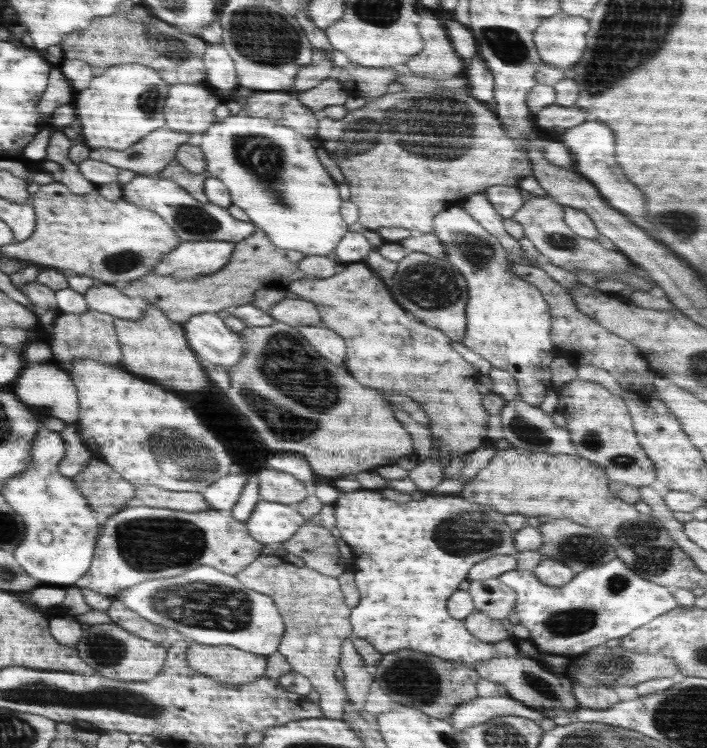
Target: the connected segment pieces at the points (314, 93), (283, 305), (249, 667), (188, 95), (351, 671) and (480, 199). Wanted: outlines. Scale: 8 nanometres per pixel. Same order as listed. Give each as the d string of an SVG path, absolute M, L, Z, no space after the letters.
M332 78L322 80L316 88L306 90L306 92L298 92L298 100L308 106L312 112L318 112L326 106L336 106L336 104L344 104L346 102L346 92L340 88L340 84Z
M284 299L266 310L274 320L290 326L320 325L321 316L312 302L304 299Z
M192 644L186 651L186 664L225 685L243 685L262 677L266 656L256 656L227 645Z
M202 84L169 85L164 106L165 127L180 133L202 134L212 126L212 110L218 106L218 98Z
M347 638L343 642L339 666L344 672L343 687L349 700L354 704L355 710L364 710L366 696L374 678L373 672L364 666L352 638Z
M474 193L464 200L463 204L464 210L472 218L475 218L490 234L493 234L506 252L522 257L522 248L518 244L519 240L510 236L504 230L504 218L496 212L492 203L487 199L486 193Z

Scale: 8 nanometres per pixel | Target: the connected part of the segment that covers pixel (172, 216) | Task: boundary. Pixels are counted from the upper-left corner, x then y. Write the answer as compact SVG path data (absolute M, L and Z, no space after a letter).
M138 175L129 184L122 185L122 198L157 212L173 229L183 242L223 240L234 244L254 234L256 226L251 221L235 219L228 208L210 202L201 203L176 182L158 175Z

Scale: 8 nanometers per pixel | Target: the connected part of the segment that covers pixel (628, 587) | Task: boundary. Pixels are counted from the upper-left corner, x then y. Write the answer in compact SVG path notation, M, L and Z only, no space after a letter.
M618 557L604 564L588 566L560 588L552 588L548 583L541 581L532 571L522 569L500 573L497 579L516 592L513 614L518 616L519 624L530 631L530 640L538 648L538 651L547 657L558 656L558 660L578 657L580 652L585 654L584 650L588 650L588 648L605 644L612 638L627 636L636 628L677 608L672 593L673 589L649 581L642 574L628 568L627 564Z

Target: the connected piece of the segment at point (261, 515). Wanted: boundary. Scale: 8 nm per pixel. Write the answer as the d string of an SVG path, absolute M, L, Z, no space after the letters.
M261 500L245 523L250 536L266 546L288 540L305 522L296 503Z

